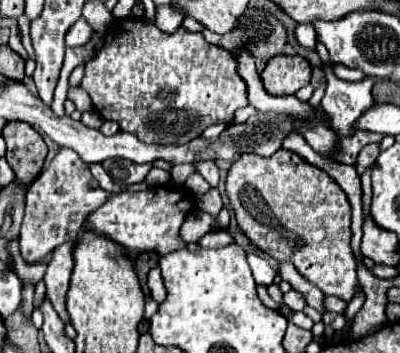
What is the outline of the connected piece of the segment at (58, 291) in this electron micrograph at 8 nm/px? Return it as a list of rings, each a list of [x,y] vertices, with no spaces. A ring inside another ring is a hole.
[[[67,241],[67,243],[59,245],[53,251],[53,257],[51,257],[51,261],[47,265],[47,273],[45,273],[49,301],[53,303],[55,311],[61,315],[63,323],[69,323],[69,315],[65,309],[65,295],[67,295],[69,279],[71,279],[71,271],[73,271],[73,247],[75,247],[75,241]]]

